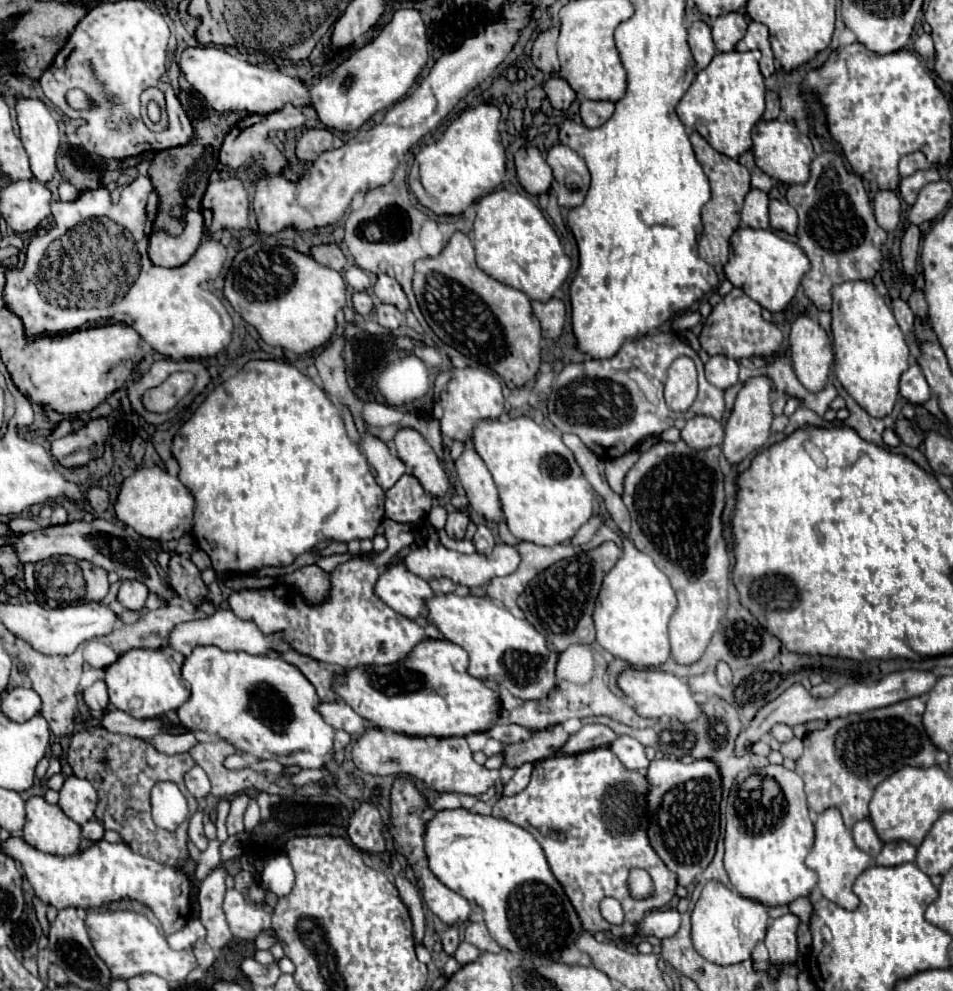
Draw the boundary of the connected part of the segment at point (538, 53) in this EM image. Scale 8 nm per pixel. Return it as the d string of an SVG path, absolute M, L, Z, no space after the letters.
M541 33L535 43L533 43L533 53L531 59L537 69L543 73L557 73L559 71L559 59L555 51L555 33Z

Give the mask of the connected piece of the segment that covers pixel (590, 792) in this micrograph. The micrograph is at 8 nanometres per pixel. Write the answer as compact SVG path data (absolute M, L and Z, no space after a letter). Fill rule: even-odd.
M599 747L599 749L575 753L575 755L555 755L551 759L543 759L535 763L529 785L513 797L501 797L493 805L493 817L507 819L523 827L537 839L537 843L545 851L547 863L555 879L561 883L565 895L575 907L579 921L587 933L595 935L597 931L603 931L603 933L611 933L615 939L633 937L645 913L665 907L673 899L675 887L677 887L677 875L667 869L667 865L655 853L647 837L647 829L649 829L647 793L649 793L649 781L643 773L623 767L619 757L609 747ZM635 867L645 869L653 879L655 891L647 899L635 899L629 893L629 871ZM603 897L613 897L623 905L625 923L621 927L615 927L601 917L599 901Z

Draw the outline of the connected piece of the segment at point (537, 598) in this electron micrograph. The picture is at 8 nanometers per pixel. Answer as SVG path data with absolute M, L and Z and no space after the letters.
M603 543L597 549L579 553L571 559L563 559L551 565L527 585L517 605L525 613L525 619L547 639L547 647L551 647L551 651L561 653L569 645L595 641L595 627L591 619L595 597L605 577L603 573L607 573L615 565L619 555L621 549L615 543Z

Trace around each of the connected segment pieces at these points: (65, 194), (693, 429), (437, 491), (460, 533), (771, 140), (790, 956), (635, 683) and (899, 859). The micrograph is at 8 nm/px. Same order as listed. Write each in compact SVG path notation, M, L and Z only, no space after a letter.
M67 181L60 184L58 192L60 200L65 202L73 201L80 195L80 192Z
M695 415L687 421L687 425L681 429L681 439L695 449L713 447L723 443L723 427L719 421L707 415Z
M401 429L395 435L395 447L399 459L411 469L411 473L419 479L427 495L431 497L443 497L449 489L449 479L429 447L429 443L419 435L415 429Z
M453 511L447 517L445 531L451 539L463 539L465 531L467 531L467 523L469 523L469 517L467 517L465 511Z
M759 121L753 127L753 155L757 167L783 183L805 183L809 179L809 163L813 159L813 145L805 133L801 133L789 121Z
M793 913L771 921L765 937L765 947L773 963L793 963L797 959L797 925L799 917Z
M625 669L619 679L617 679L619 689L633 699L635 703L635 711L641 717L647 719L659 719L659 717L677 717L679 721L687 723L691 719L699 717L699 703L695 701L691 689L687 687L687 683L671 673L665 671L657 671L657 669L647 669L647 671L639 671L639 669Z
M893 841L893 843L885 843L883 851L879 853L877 865L901 865L901 863L909 863L915 861L917 849L913 845L909 845L907 841Z

